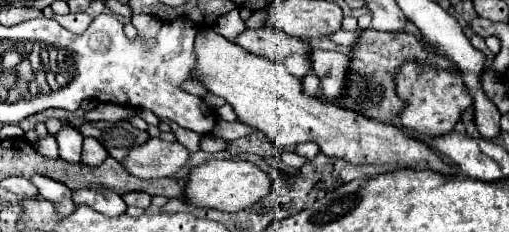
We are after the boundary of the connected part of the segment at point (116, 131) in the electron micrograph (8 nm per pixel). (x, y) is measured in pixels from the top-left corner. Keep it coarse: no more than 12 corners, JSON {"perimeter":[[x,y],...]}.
{"perimeter":[[83,122],[81,136],[99,140],[123,160],[129,148],[149,140],[131,122]]}

